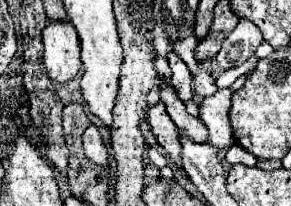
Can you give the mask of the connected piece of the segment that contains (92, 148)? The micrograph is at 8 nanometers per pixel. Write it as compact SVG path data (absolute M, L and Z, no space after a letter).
M89 126L83 134L83 148L85 148L85 154L91 162L99 164L99 166L107 166L109 162L109 156L107 156L107 148L101 140L101 134L95 126Z

